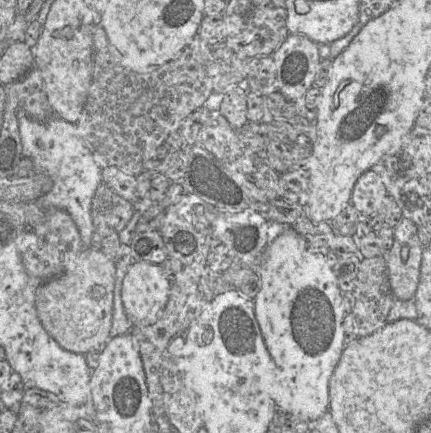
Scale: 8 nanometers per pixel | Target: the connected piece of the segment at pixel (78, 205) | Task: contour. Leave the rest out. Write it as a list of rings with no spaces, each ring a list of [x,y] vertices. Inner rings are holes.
[[[18,110],[18,125],[22,145],[22,157],[29,158],[35,173],[47,176],[52,181],[51,190],[36,202],[47,210],[57,208],[66,211],[76,224],[84,247],[91,246],[94,225],[91,203],[97,187],[102,182],[102,169],[94,161],[85,143],[84,127],[53,116],[45,123],[38,122]]]

